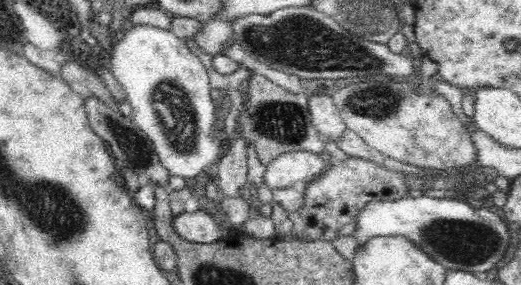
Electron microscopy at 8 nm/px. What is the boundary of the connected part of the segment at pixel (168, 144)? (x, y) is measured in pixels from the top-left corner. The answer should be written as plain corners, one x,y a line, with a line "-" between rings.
138,24
116,42
114,53
110,58
111,73
125,90
132,111
131,119
152,141
160,162
170,174
184,179
194,178
200,172
213,172
218,160
224,154
223,142
212,138
216,120
215,101
210,96
210,83
206,68
200,58
188,49
172,30
162,30
147,24

